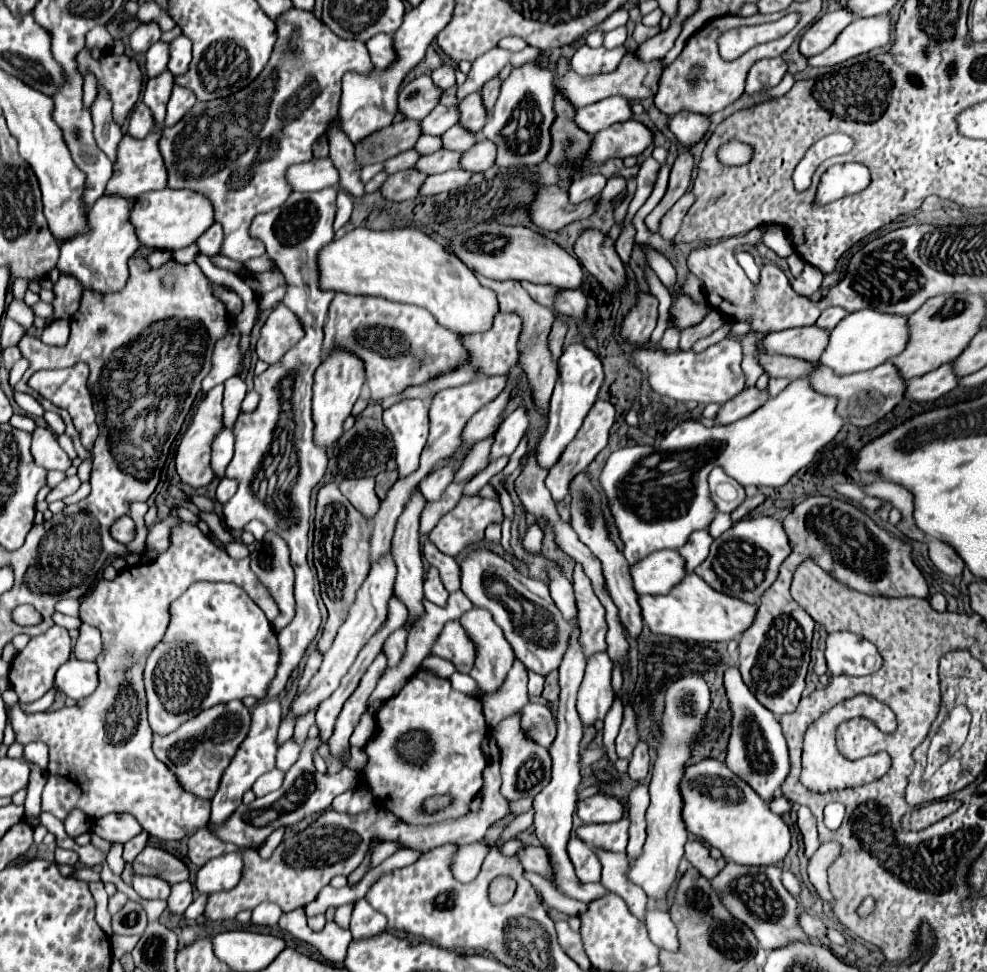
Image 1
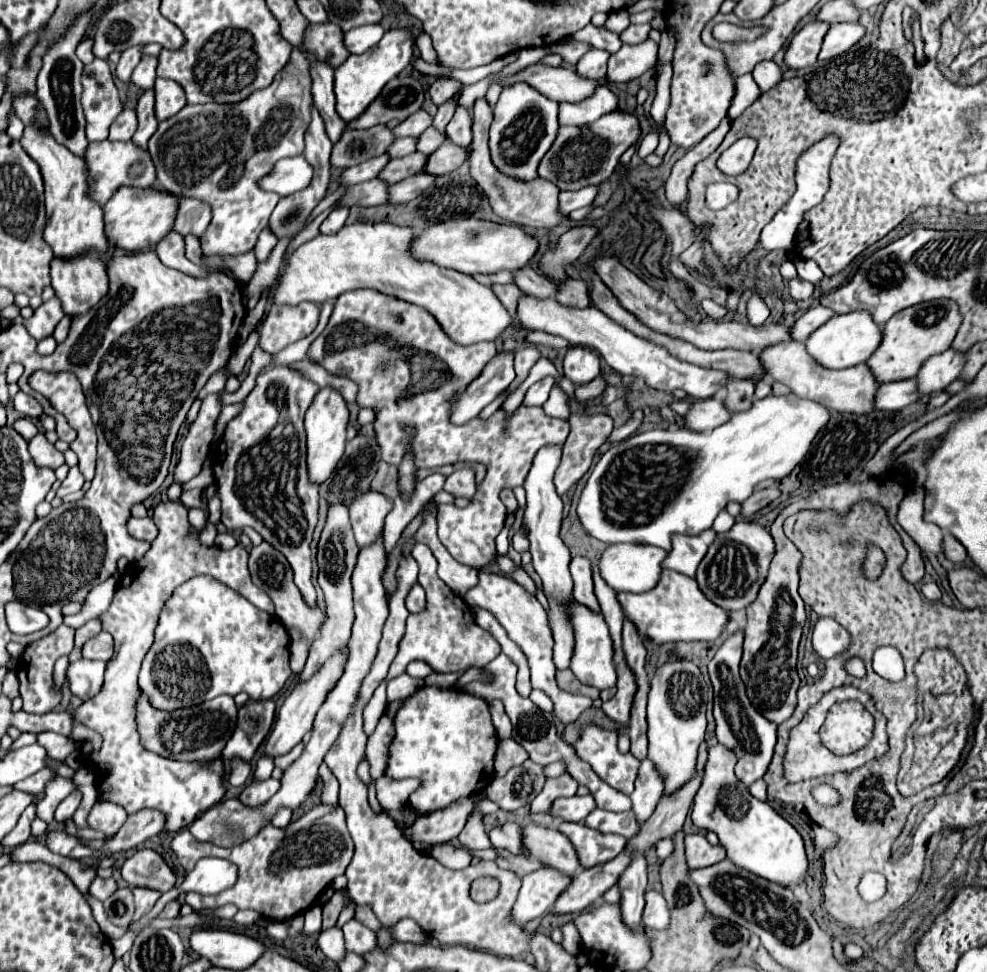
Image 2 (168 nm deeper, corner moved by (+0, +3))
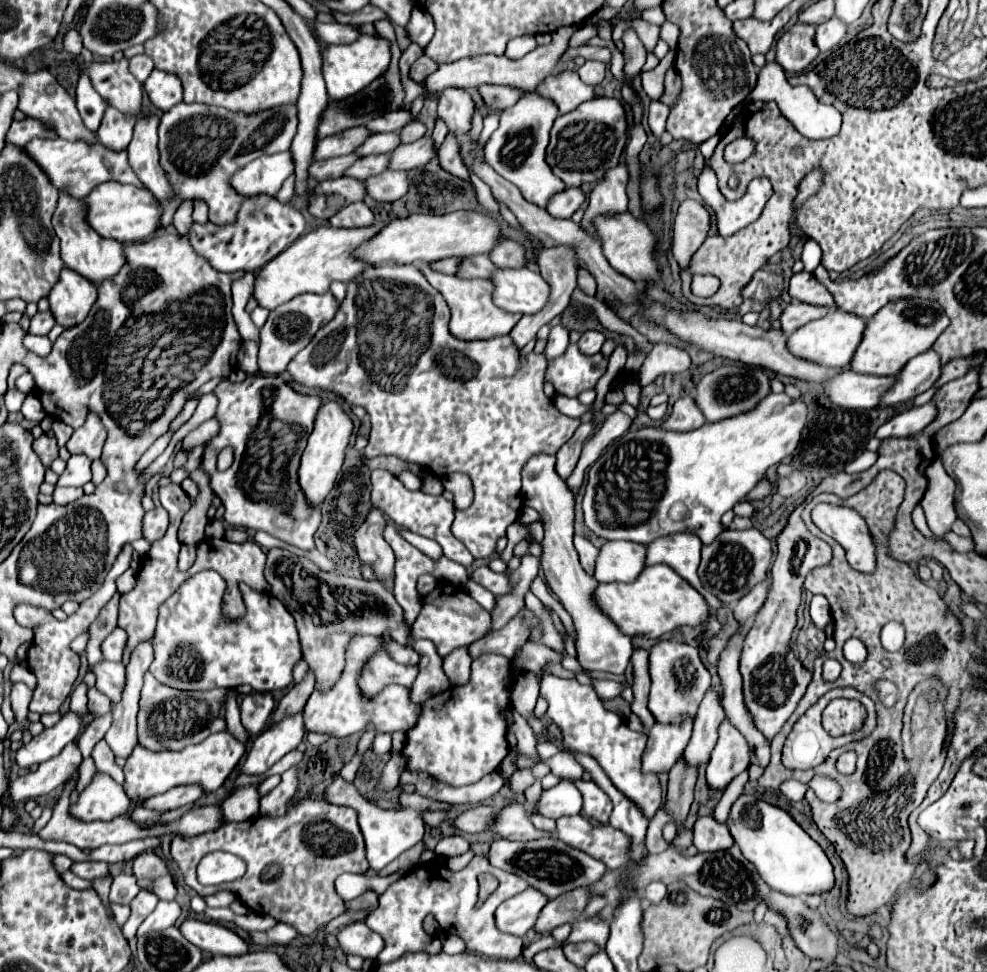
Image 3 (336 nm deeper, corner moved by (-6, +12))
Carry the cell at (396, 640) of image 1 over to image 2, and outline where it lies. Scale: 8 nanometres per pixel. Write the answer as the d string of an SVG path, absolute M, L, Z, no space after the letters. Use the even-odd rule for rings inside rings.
M416 543L412 547L412 557L416 559L416 563L420 567L418 583L426 591L426 611L422 611L418 615L410 615L406 621L406 633L398 645L398 655L390 665L388 677L378 685L370 703L364 709L366 735L370 735L374 731L376 723L380 721L380 717L384 715L384 711L388 707L388 699L386 699L388 681L406 673L406 667L410 661L420 659L420 661L426 661L430 667L434 667L438 673L454 673L454 671L466 671L472 667L482 669L486 663L490 663L500 653L498 641L474 621L474 613L464 603L464 599L458 597L456 593L452 593L450 587L446 587L446 583L436 575L438 563L436 563L432 551L426 545Z

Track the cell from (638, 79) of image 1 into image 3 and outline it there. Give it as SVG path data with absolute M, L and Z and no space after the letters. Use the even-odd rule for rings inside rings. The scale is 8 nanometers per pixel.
M564 26L556 32L552 32L552 42L548 46L536 46L532 52L528 52L524 58L510 60L508 56L496 56L496 54L484 54L476 58L464 58L450 64L438 64L438 68L424 78L424 90L430 96L438 96L446 88L470 88L480 84L512 84L512 86L524 86L524 90L534 92L536 86L542 82L542 78L550 74L558 74L560 68L560 56L568 48L570 36L576 32L576 26Z

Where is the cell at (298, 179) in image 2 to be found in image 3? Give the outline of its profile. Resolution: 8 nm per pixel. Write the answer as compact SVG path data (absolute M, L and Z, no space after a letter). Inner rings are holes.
M280 152L272 156L260 156L254 162L242 166L230 176L228 184L240 196L254 196L258 192L274 196L290 174L294 174L292 154Z

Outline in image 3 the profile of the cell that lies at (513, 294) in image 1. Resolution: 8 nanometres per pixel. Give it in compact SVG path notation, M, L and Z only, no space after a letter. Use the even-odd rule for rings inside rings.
M476 254L476 256L466 256L458 264L458 278L488 278L488 274L496 266L490 262L486 254Z

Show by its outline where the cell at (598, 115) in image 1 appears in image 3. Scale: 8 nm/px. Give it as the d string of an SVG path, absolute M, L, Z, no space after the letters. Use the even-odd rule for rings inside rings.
M562 70L560 74L546 76L544 82L538 84L536 94L542 98L552 100L558 106L560 114L566 114L586 102L588 98L594 98L594 86L588 86L580 80L576 70Z

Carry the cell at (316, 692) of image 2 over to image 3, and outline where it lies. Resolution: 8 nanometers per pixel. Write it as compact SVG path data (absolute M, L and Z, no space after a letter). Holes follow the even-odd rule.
M296 714L296 718L286 718L284 722L266 728L250 744L240 764L240 774L248 774L248 776L264 774L284 754L292 752L302 742L304 734L306 728L302 722L302 714Z

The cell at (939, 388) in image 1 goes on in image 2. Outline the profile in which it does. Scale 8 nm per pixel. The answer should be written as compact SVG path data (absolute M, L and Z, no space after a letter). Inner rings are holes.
M902 379L902 381L892 381L892 383L882 383L878 389L878 399L876 399L876 409L880 411L898 411L904 409L920 399L920 389L916 379Z

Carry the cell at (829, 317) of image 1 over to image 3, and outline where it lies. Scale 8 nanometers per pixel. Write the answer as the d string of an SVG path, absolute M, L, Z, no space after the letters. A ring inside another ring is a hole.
M792 302L780 314L782 332L792 334L792 330L796 330L798 326L804 326L806 322L816 320L816 318L826 316L826 314L828 314L828 310L824 310L822 306L808 306L808 304L802 304L802 302Z

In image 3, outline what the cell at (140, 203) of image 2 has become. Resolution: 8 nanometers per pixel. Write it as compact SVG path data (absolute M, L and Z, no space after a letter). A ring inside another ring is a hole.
M104 182L96 186L90 196L84 198L86 202L86 222L104 238L114 238L120 244L138 242L150 238L154 230L160 228L160 206L150 190L136 188L130 184L120 182Z

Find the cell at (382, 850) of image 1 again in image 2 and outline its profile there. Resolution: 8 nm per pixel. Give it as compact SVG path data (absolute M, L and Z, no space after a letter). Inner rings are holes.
M472 797L460 799L458 803L452 803L452 807L448 809L418 817L416 823L410 827L410 831L406 831L404 835L410 841L422 841L430 845L456 841L470 811L472 811Z

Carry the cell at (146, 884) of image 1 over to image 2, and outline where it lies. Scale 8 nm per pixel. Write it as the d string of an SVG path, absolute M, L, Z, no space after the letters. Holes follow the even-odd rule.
M134 887L132 893L134 893L134 903L136 903L134 921L140 919L142 915L146 915L146 913L154 907L154 903L160 899L160 895L162 895L162 893L158 893L158 891L148 889L148 887Z

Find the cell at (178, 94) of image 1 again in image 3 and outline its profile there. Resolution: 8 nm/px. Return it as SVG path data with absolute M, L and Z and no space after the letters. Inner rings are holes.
M152 70L152 74L144 82L144 90L146 90L150 102L162 112L166 112L172 106L182 102L180 78L176 78L176 74Z

